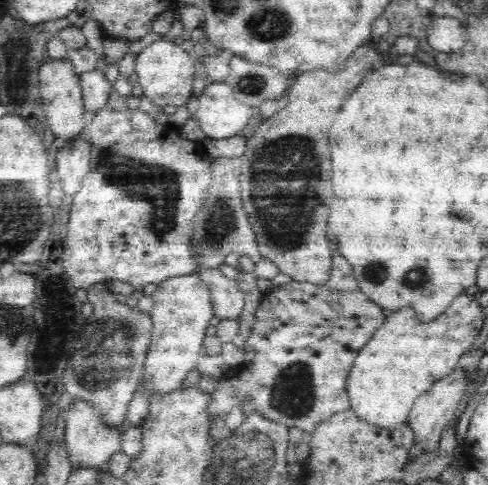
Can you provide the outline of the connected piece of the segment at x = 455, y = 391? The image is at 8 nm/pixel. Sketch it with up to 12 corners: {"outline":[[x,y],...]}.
{"outline":[[457,368],[415,401],[406,423],[437,453],[444,427],[471,391]]}

